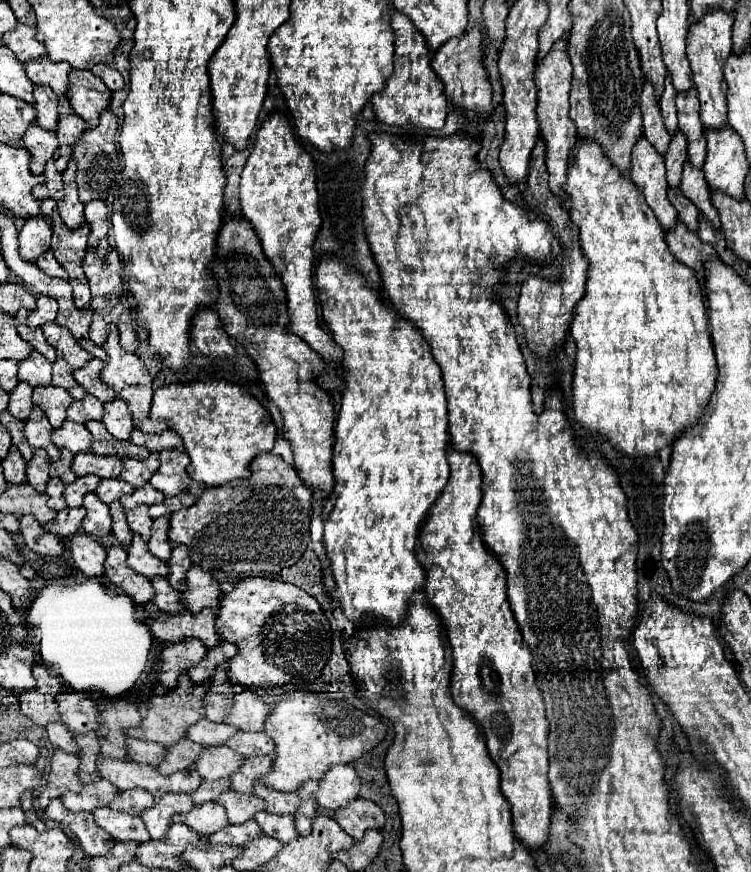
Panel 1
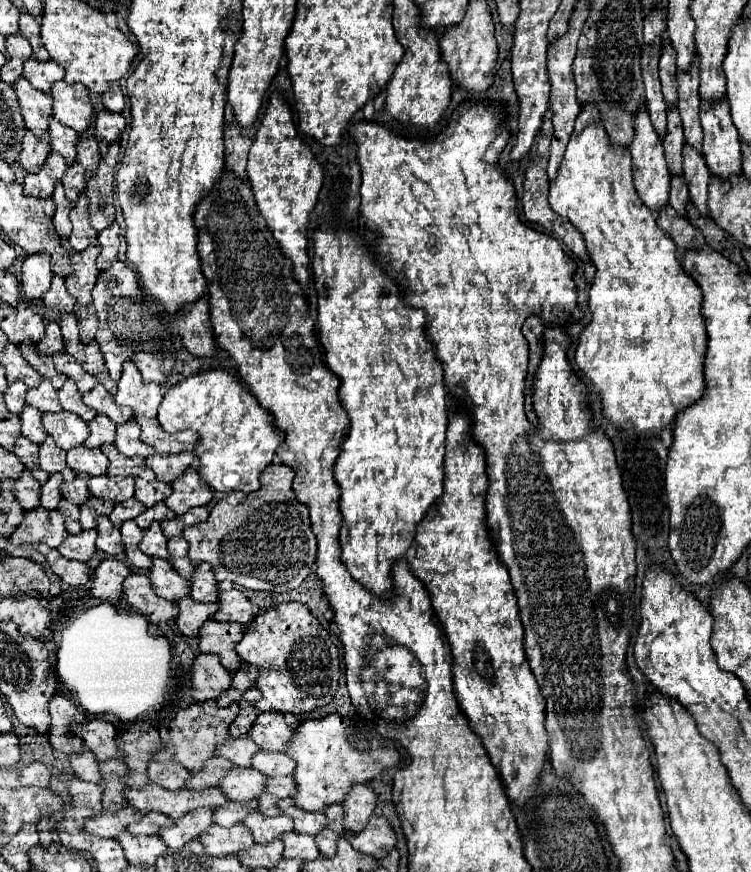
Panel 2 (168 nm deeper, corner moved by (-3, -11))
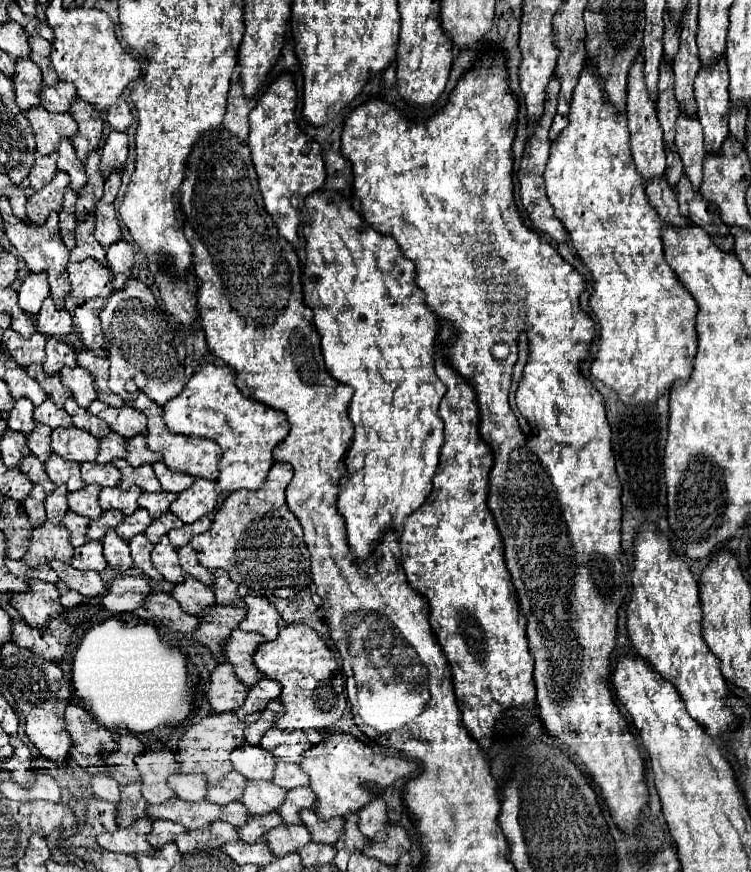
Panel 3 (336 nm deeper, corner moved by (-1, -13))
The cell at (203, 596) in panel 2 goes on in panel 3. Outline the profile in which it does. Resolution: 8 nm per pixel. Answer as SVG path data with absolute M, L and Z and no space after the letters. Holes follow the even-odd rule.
M217 569L215 573L215 581L213 581L213 591L215 591L215 599L217 605L233 605L233 607L245 607L243 599L237 595L237 583L233 583L229 579L229 575L221 569Z

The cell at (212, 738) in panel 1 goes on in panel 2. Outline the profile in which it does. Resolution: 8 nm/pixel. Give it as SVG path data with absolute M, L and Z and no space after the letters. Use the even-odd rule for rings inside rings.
M239 737L239 739L229 739L225 745L221 745L219 755L229 759L237 767L251 767L251 757L259 751L259 747L253 743L249 737Z

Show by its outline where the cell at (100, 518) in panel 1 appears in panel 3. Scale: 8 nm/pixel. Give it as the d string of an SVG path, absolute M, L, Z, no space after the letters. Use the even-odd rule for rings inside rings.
M107 531L105 533L105 539L103 539L103 555L105 555L107 563L115 571L119 571L119 573L127 573L127 569L133 565L127 543L115 531Z

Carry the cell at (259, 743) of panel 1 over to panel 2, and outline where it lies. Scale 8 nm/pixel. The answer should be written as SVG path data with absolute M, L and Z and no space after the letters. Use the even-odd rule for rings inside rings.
M259 751L253 759L253 767L267 777L285 777L285 775L293 775L295 761L283 753Z

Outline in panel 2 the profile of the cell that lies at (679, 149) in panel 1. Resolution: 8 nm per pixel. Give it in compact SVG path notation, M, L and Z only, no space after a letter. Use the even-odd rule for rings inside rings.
M677 107L667 109L667 133L663 137L663 147L665 147L665 157L669 171L673 175L681 175L681 151L683 151L683 127L681 127L681 117Z

